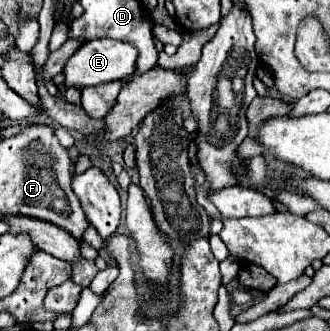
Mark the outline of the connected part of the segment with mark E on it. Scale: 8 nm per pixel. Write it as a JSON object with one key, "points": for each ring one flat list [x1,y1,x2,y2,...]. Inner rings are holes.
{"points":[[94,39,94,41,86,41,66,63,64,67,64,77,66,77,66,85,70,87,96,87,96,85,104,85,104,83,112,83,112,81,124,81,134,73,136,67,136,59,138,59,138,49,132,47,130,43,124,41,116,41,116,39]]}

